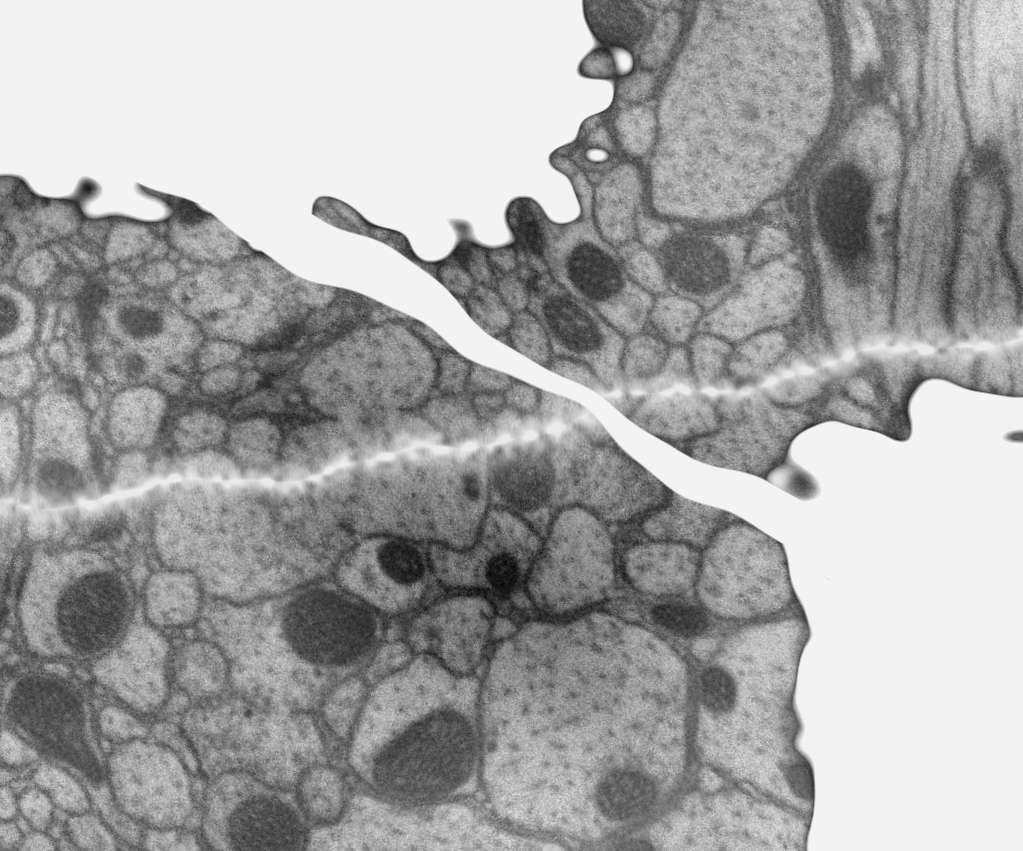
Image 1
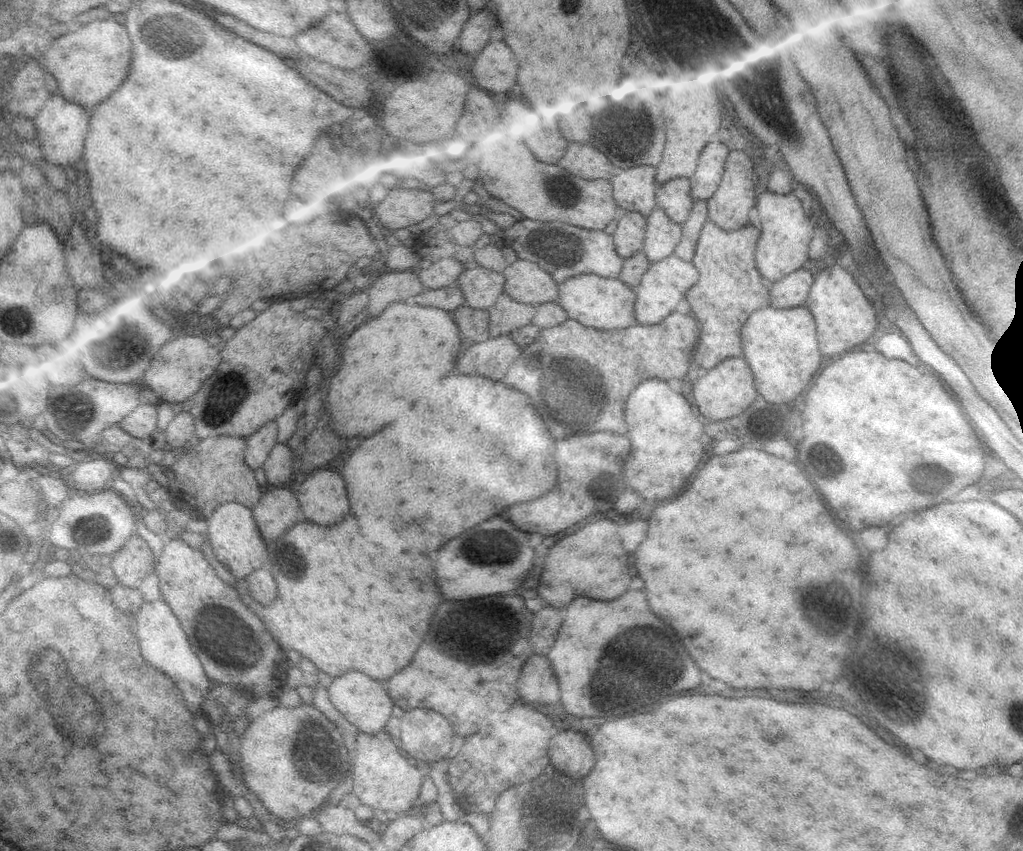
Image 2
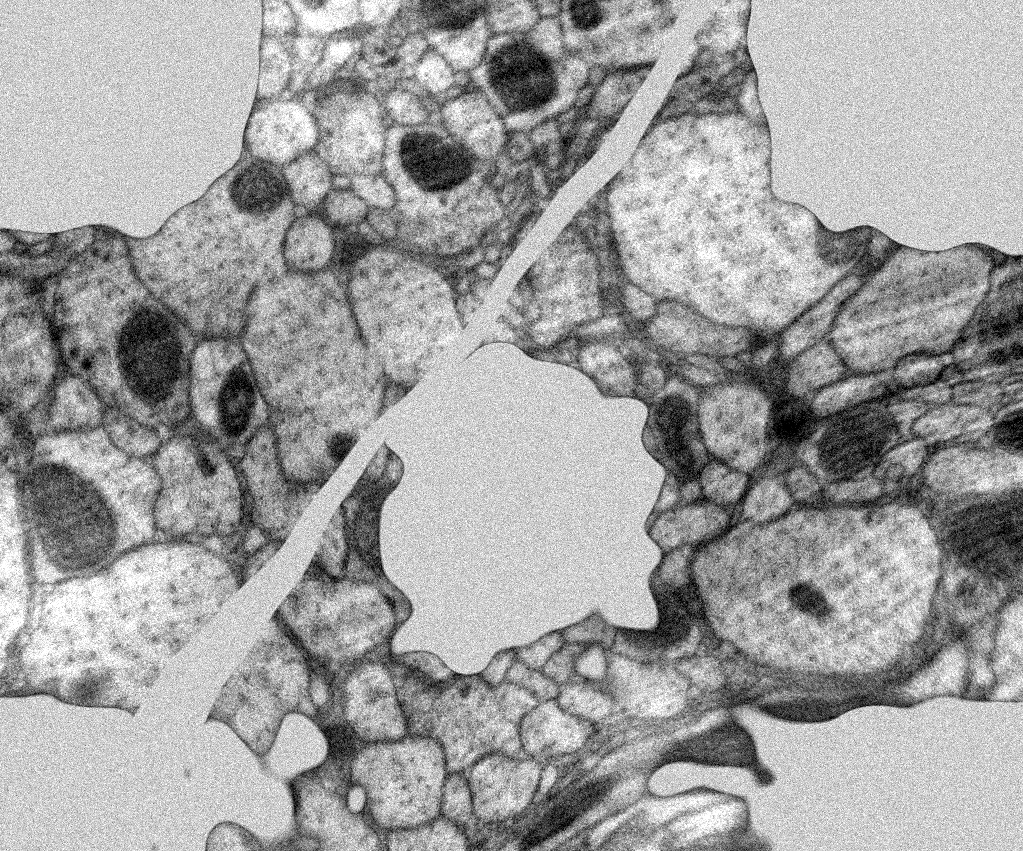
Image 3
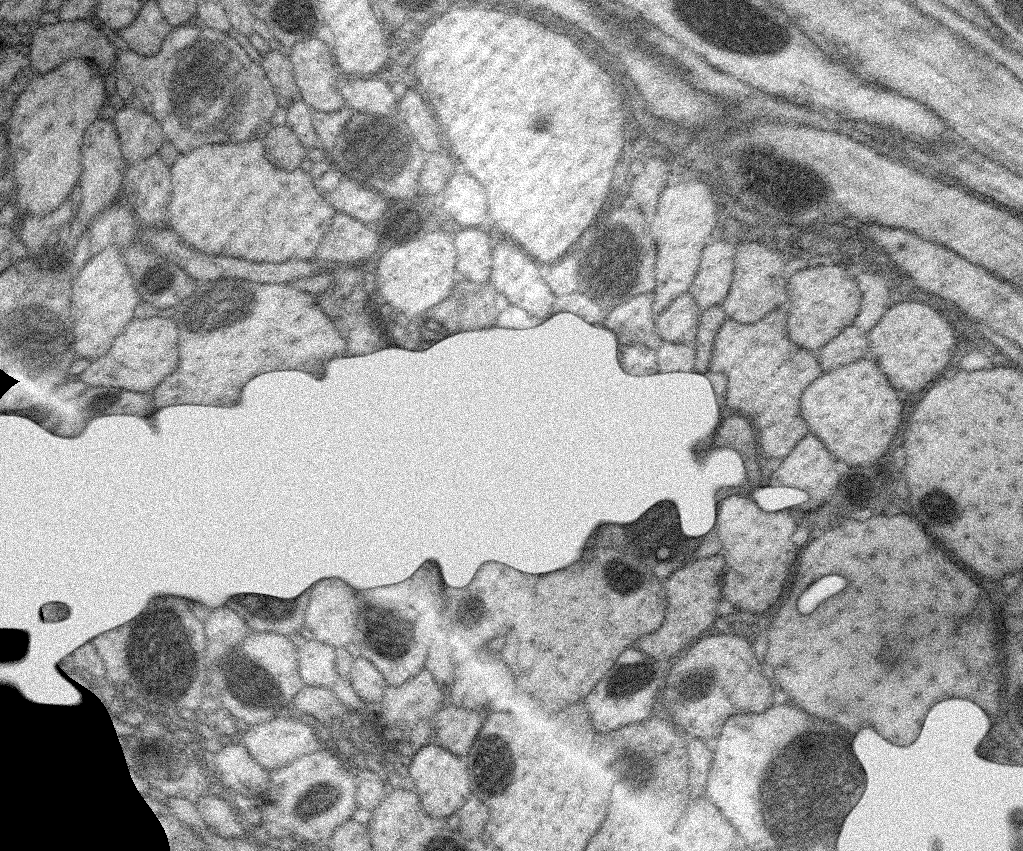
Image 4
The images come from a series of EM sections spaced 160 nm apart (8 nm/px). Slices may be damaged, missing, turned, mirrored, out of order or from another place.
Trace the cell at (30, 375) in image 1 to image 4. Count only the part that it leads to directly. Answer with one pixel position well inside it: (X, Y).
(351, 846)

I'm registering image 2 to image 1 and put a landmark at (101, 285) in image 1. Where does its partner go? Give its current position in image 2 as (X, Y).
(147, 458)

